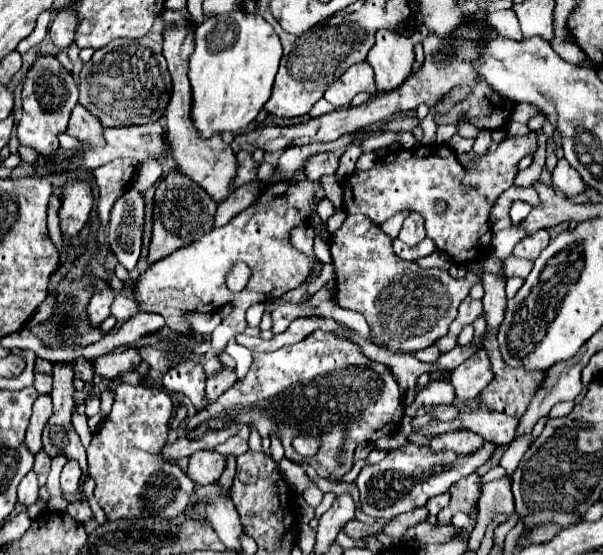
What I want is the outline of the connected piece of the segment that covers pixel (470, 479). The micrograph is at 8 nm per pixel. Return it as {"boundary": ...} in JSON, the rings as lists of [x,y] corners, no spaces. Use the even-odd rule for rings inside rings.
{"boundary":[[[471,474],[459,482],[455,482],[451,486],[451,502],[447,508],[443,508],[439,512],[439,524],[449,524],[451,522],[451,516],[455,512],[469,512],[471,506],[475,506],[475,498],[479,498],[479,492],[481,492],[481,484],[479,484],[479,476],[477,474]]]}

